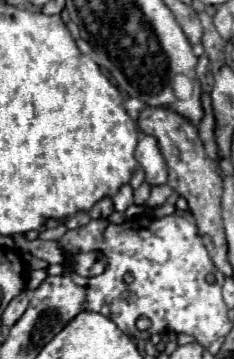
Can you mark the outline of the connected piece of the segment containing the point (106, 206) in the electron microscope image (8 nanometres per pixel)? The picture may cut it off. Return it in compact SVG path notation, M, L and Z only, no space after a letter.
M104 198L104 200L100 200L88 214L90 214L92 220L96 220L96 218L108 218L112 212L114 212L112 200L110 200L110 198Z

